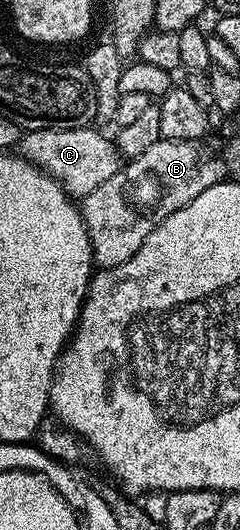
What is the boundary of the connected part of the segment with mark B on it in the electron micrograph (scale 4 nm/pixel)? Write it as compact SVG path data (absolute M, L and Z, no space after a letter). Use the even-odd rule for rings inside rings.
M161 139L157 143L153 143L153 147L149 147L149 151L128 160L113 175L113 179L105 179L105 183L101 183L101 187L94 189L88 197L82 198L81 201L83 222L89 231L91 250L95 252L95 265L104 269L112 269L125 263L125 259L133 259L133 255L137 255L137 247L141 247L141 243L145 243L147 236L165 218L173 215L173 211L185 207L185 203L197 199L197 195L201 195L201 191L213 187L219 181L224 180L224 177L224 158L220 154L218 157L203 141L164 141Z

